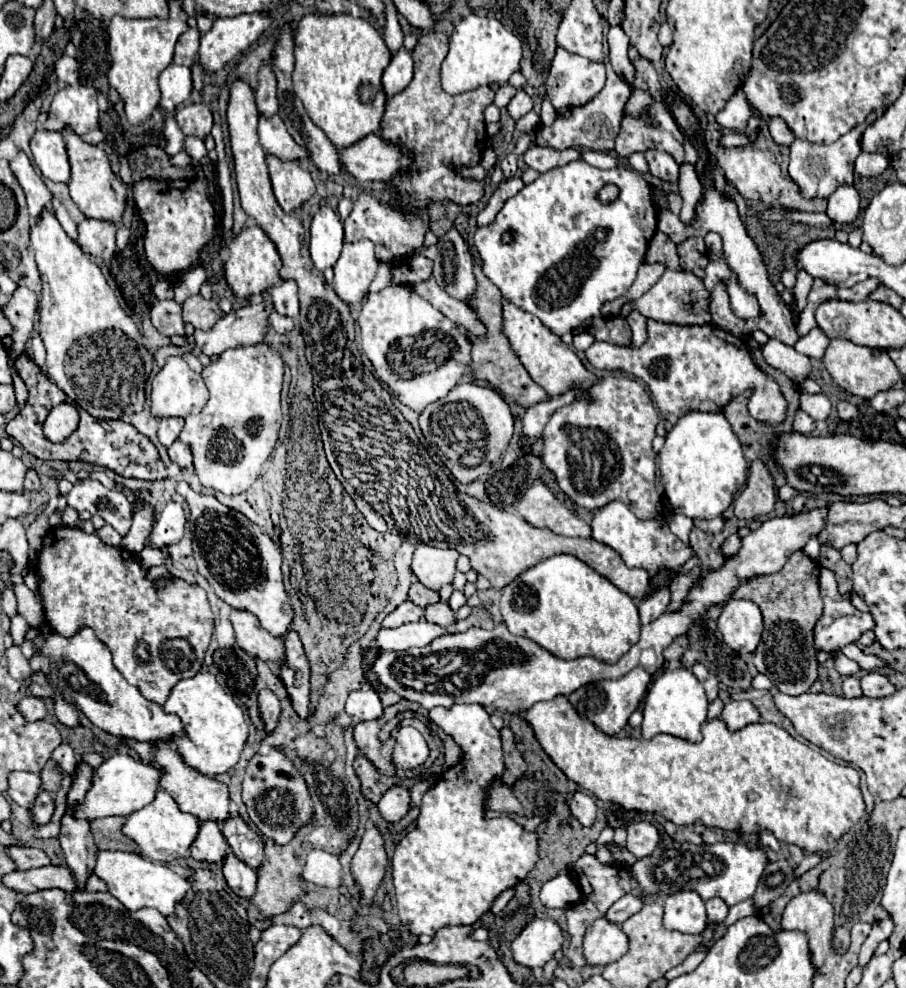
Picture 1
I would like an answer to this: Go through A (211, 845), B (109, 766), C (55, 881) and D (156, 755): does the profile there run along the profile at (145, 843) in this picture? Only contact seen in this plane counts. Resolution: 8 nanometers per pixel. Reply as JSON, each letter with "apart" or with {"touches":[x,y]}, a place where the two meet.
{"A":{"touches":[195,838]},"B":{"touches":[144,805]},"C":"apart","D":{"touches":[177,804]}}

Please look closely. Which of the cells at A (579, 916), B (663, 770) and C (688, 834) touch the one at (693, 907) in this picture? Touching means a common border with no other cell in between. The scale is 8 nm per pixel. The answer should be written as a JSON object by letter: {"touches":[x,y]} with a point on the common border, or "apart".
{"A":"apart","B":"apart","C":"apart"}

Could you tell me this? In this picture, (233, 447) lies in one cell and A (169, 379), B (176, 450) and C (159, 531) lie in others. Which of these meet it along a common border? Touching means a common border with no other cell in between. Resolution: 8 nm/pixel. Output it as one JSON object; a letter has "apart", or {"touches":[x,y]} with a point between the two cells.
{"A":{"touches":[207,398]},"B":{"touches":[189,447]},"C":"apart"}

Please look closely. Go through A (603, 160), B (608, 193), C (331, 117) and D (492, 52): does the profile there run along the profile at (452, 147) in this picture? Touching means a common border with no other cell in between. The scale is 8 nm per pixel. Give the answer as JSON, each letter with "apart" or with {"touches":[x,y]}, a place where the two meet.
{"A":"apart","B":"apart","C":{"touches":[382,115]},"D":{"touches":[440,77]}}

